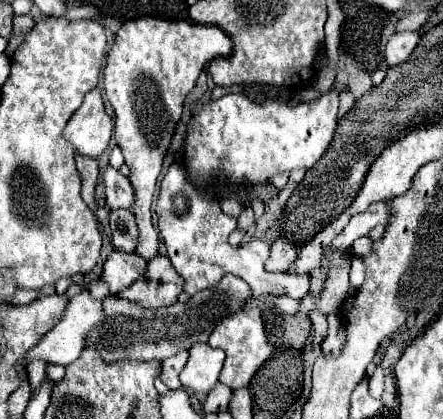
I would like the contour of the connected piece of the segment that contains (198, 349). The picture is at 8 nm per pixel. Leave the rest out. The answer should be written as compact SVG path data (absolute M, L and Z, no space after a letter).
M196 343L190 349L190 359L180 373L180 381L186 391L194 395L208 395L218 383L218 375L224 367L224 351L208 347L208 343Z

